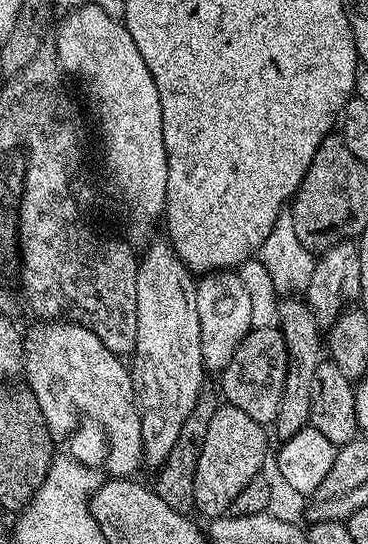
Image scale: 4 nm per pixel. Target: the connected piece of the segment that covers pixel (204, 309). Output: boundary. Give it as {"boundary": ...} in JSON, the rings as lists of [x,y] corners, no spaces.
{"boundary":[[[216,271],[202,274],[198,278],[197,315],[201,323],[201,355],[204,370],[222,371],[233,359],[238,345],[253,328],[251,324],[252,304],[242,285],[238,272]]]}

